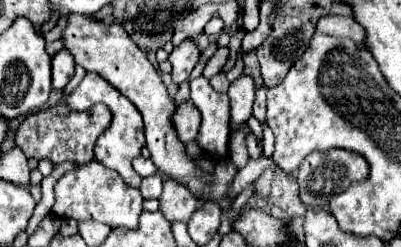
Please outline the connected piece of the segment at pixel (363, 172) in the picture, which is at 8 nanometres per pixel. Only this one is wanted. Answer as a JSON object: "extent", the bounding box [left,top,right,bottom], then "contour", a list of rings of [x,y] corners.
{"extent":[296,149,368,209],"contour":[[[328,149],[328,151],[310,153],[300,165],[296,181],[300,187],[300,199],[304,205],[326,209],[330,197],[344,193],[350,181],[364,181],[366,175],[368,175],[368,165],[364,165],[364,157],[356,153],[348,153],[346,149]]]}

